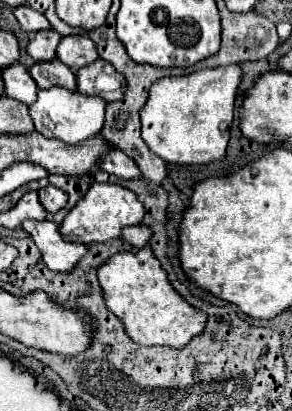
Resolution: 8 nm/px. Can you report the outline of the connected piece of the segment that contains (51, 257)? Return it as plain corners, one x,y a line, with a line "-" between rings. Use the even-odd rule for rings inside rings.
24,221
22,229
30,235
30,239
36,243
36,247
42,253
42,261
48,269
68,273
76,267
80,257
86,255
86,245
82,243
68,243
60,237
58,227
54,221

